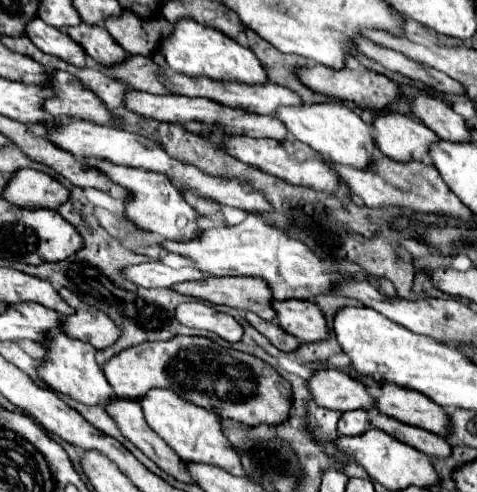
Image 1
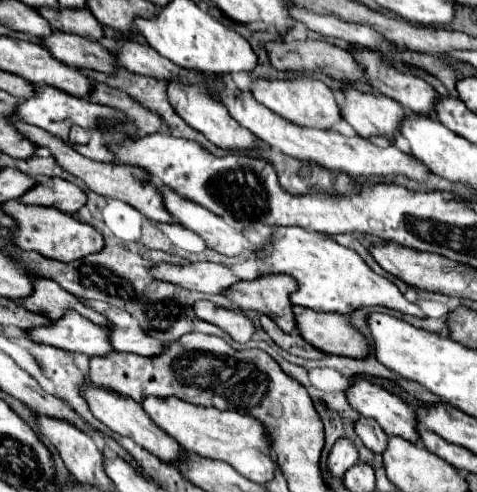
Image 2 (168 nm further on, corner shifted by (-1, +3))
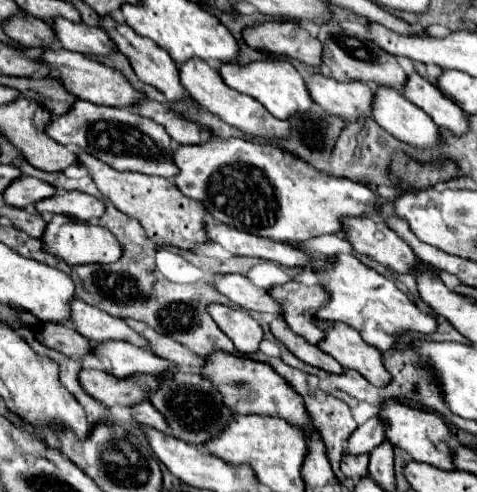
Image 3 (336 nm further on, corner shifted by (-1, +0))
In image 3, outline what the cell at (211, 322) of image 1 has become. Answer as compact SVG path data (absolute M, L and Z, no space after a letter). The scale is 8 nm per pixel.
M211 304L209 314L241 354L253 354L259 350L263 328L245 310L237 310L225 304Z

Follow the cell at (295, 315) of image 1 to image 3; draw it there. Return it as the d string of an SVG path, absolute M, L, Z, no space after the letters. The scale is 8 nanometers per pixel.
M319 320L319 324L327 334L327 338L317 344L323 352L333 356L343 368L357 370L373 386L387 386L391 382L391 374L383 366L383 354L369 346L353 328L323 320Z

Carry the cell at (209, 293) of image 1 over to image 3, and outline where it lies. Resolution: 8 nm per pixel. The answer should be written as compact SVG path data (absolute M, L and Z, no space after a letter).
M297 280L275 286L269 294L283 306L283 320L291 326L293 332L301 334L309 344L319 344L325 334L315 324L317 308L329 302L329 292L321 286L305 286Z

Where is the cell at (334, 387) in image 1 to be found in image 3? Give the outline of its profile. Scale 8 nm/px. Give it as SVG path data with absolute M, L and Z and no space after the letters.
M403 404L381 406L379 414L389 424L387 440L391 444L403 448L413 460L437 466L441 470L457 470L453 464L453 448L447 444L451 430L449 430L447 422L443 420L443 416L439 416L435 412L425 412L425 410L417 410L411 406L403 406Z

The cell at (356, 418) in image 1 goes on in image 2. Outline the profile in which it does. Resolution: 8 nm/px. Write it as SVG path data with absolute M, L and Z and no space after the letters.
M359 417L355 421L355 433L361 439L361 443L373 451L373 453L383 453L385 445L387 445L387 435L385 431L377 425L377 421L367 419L367 417Z

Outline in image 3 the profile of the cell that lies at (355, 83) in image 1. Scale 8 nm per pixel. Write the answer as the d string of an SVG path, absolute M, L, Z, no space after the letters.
M261 22L243 30L243 40L259 52L289 56L309 66L321 64L321 42L297 22Z

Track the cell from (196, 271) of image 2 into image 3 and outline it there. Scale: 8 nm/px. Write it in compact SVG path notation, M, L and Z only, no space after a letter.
M217 274L215 276L215 288L225 294L233 304L245 308L245 310L255 310L255 312L269 312L275 318L281 318L281 304L273 300L273 296L255 284L251 284L245 276L241 274Z

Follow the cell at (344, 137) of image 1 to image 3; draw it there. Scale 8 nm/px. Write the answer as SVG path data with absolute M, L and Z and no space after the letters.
M285 58L255 60L251 64L237 64L237 62L235 64L219 64L217 72L229 88L259 100L279 120L287 120L291 114L305 112L313 106L313 100L303 84L303 76Z

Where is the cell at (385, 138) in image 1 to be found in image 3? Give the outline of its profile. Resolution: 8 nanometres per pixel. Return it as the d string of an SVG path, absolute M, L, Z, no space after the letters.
M311 74L305 80L305 86L309 88L309 92L313 94L313 102L317 106L321 106L323 110L327 110L329 114L341 116L345 120L357 120L363 116L369 116L371 112L371 104L373 104L373 88L367 82L359 82L359 80L345 80L339 82L335 78L323 76L323 74Z

